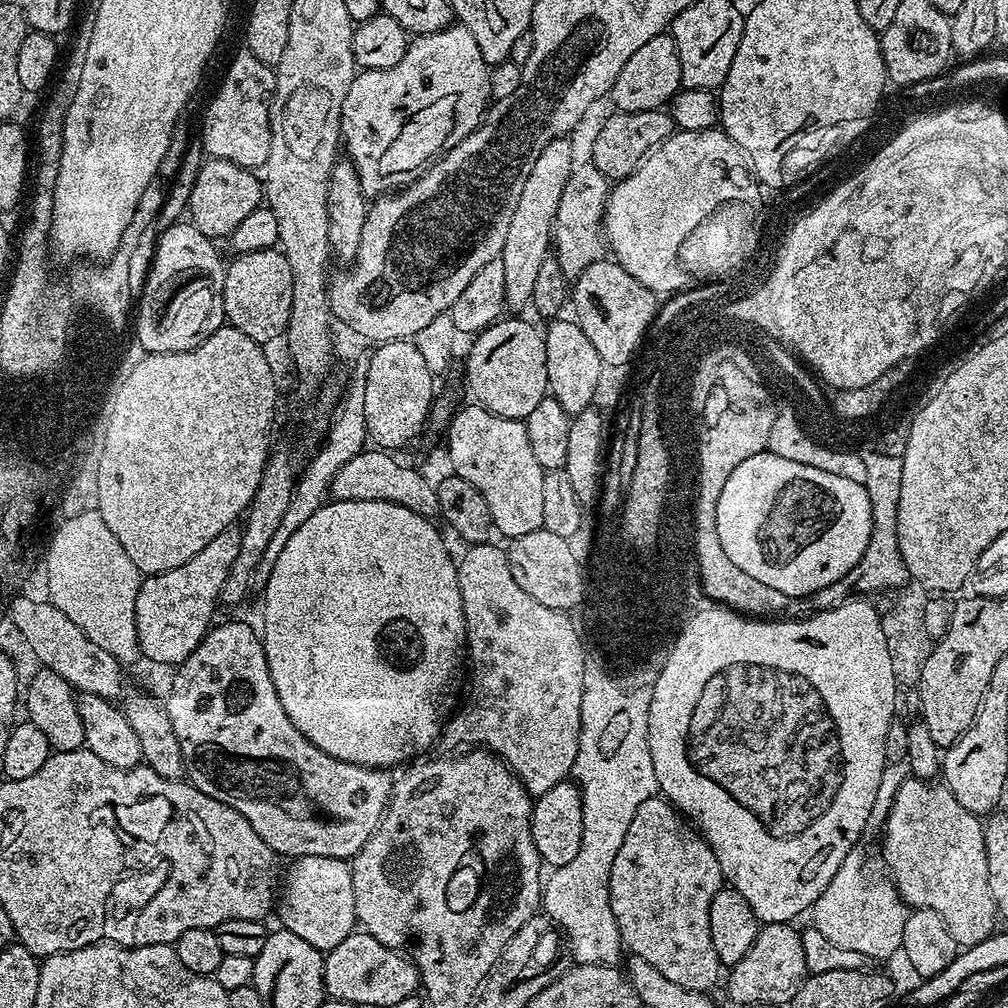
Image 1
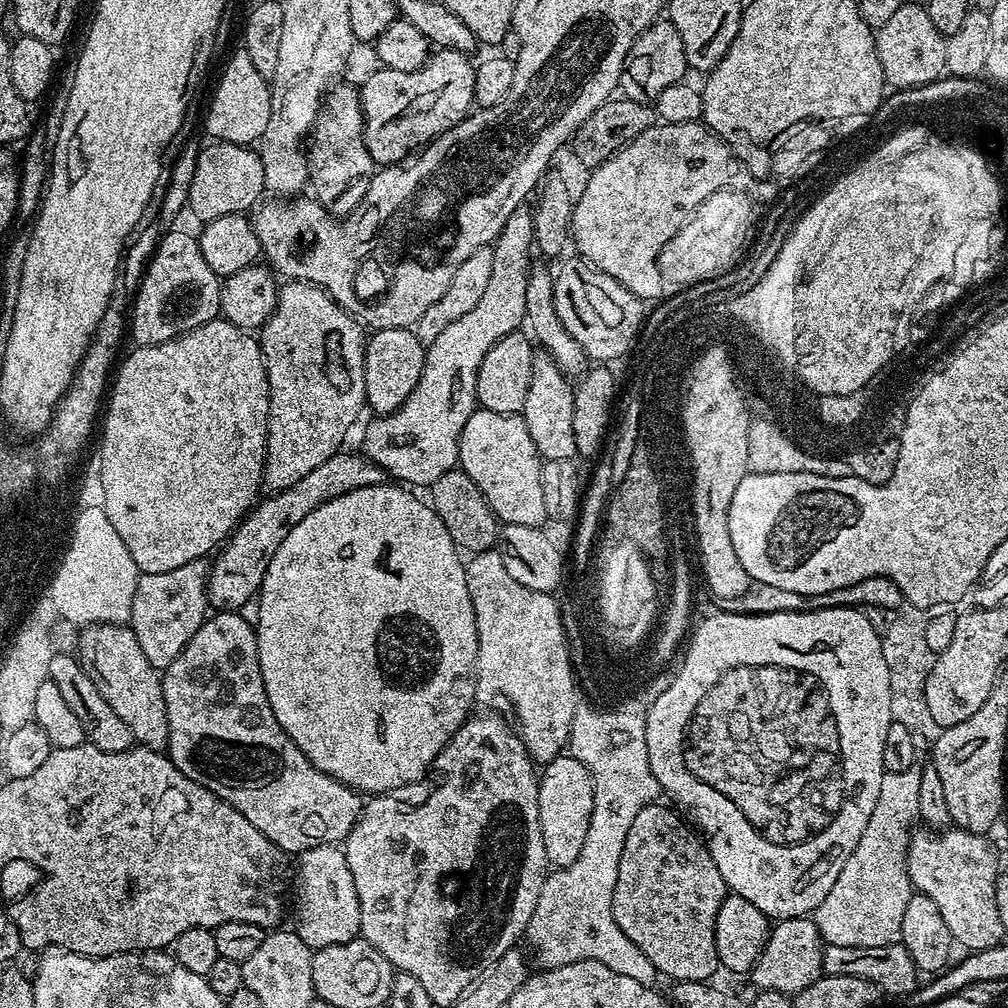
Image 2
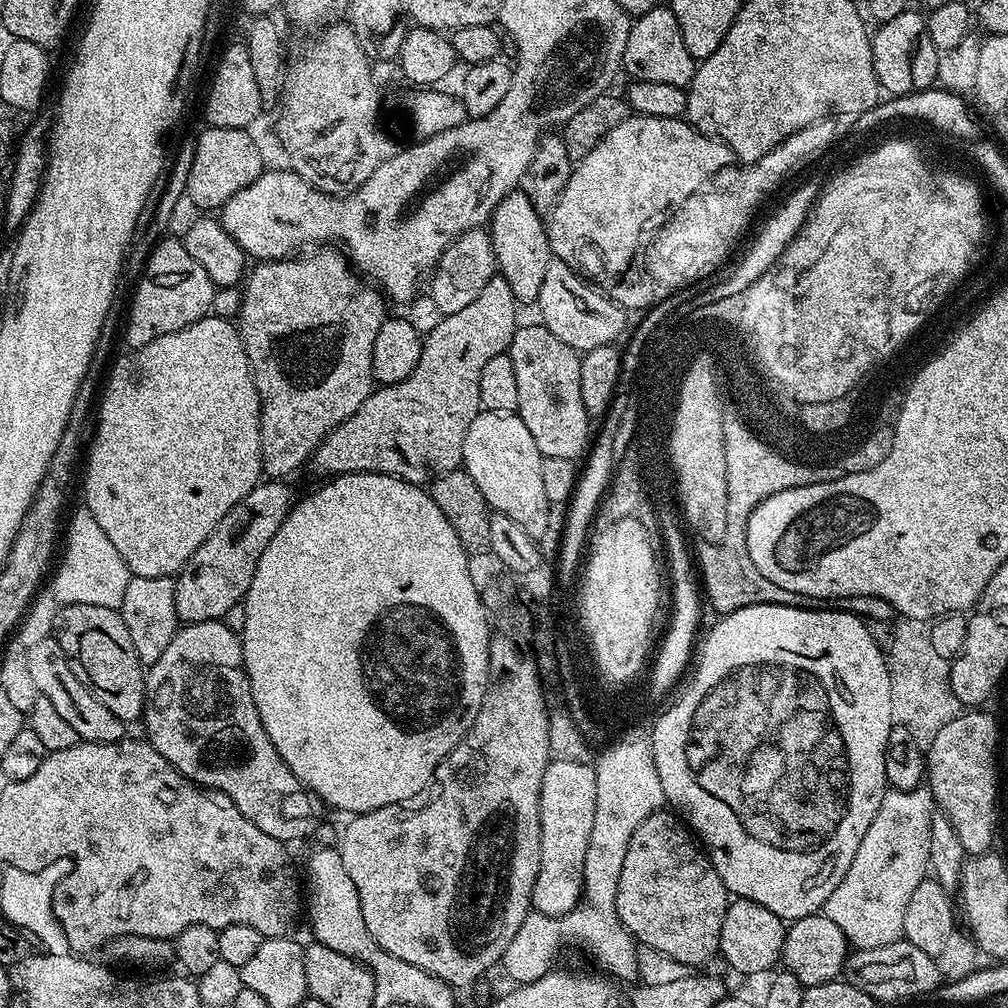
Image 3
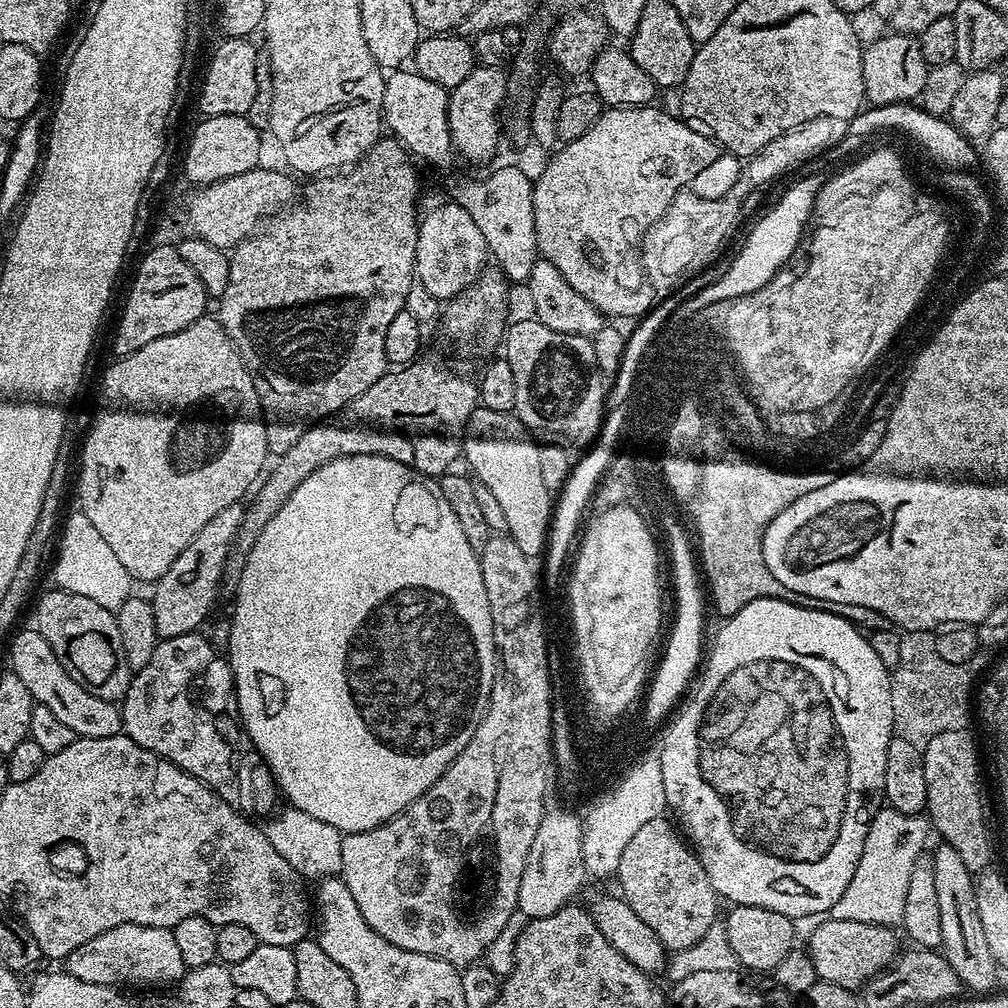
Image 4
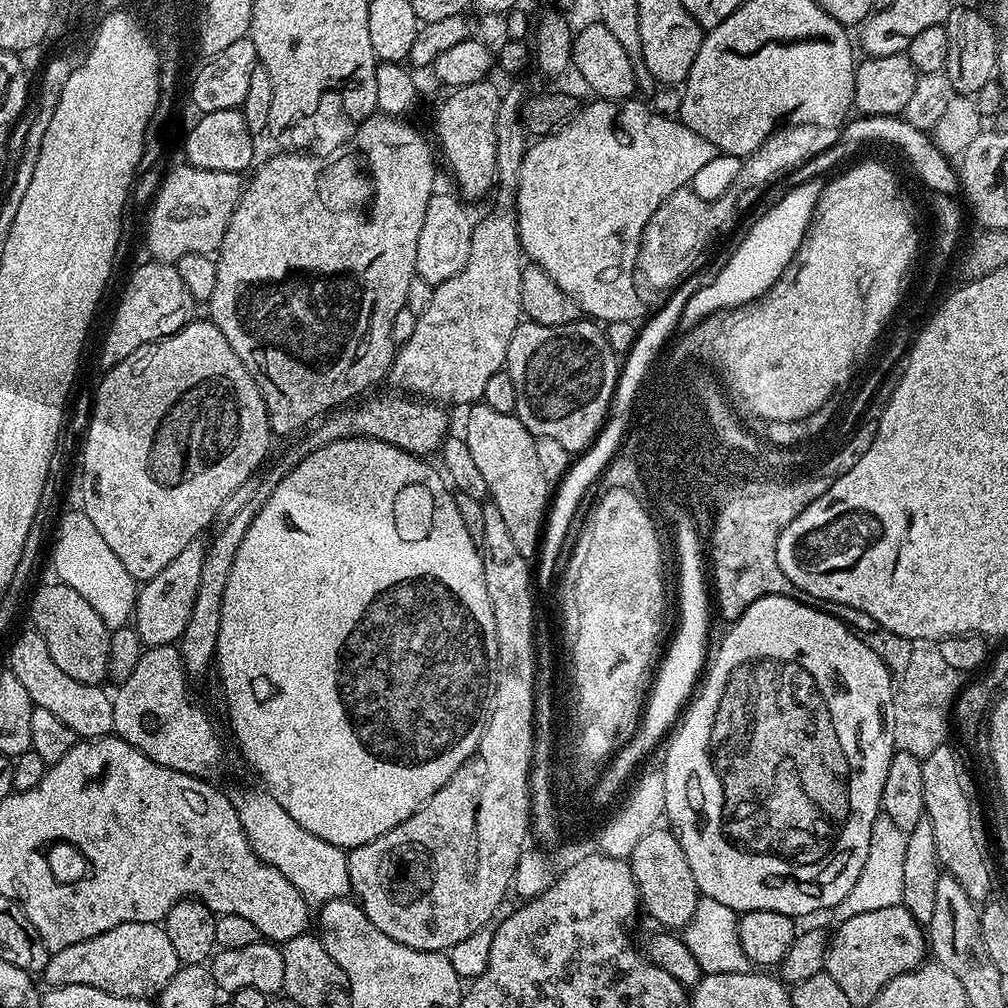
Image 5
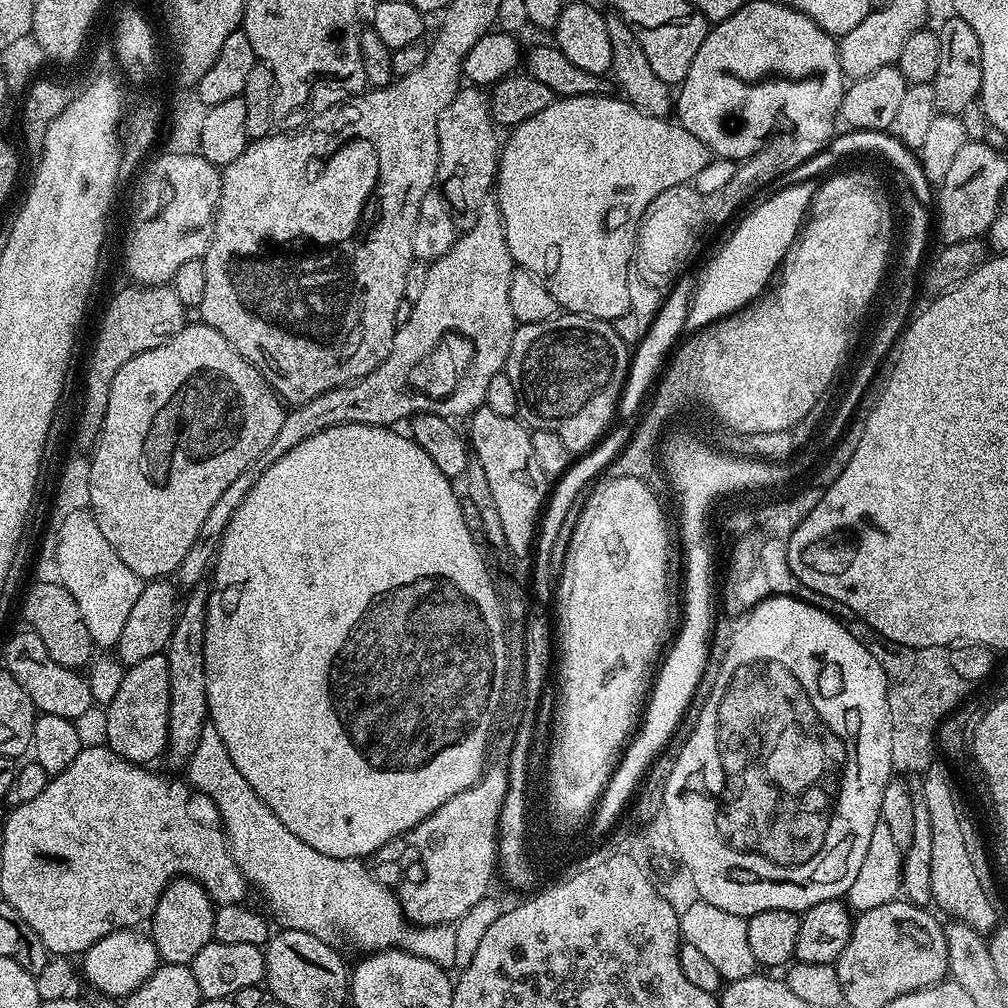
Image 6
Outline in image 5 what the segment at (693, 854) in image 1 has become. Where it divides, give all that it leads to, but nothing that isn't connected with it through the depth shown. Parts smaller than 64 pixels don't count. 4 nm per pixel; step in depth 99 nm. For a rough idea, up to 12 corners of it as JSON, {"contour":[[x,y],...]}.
{"contour":[[657,826],[630,857],[643,911],[683,930],[701,899],[676,833]]}

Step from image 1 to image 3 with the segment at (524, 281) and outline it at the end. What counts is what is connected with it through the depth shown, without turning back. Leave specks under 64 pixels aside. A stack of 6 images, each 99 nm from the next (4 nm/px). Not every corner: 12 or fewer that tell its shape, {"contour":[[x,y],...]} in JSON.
{"contour":[[501,274],[320,441],[320,478],[461,467],[518,303]]}

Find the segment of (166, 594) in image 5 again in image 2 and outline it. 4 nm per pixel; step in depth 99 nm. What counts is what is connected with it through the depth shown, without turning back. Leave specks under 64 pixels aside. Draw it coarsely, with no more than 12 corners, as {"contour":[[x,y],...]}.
{"contour":[[359,451],[335,452],[265,495],[210,564],[213,609],[259,593],[282,538],[318,506],[385,483]]}

